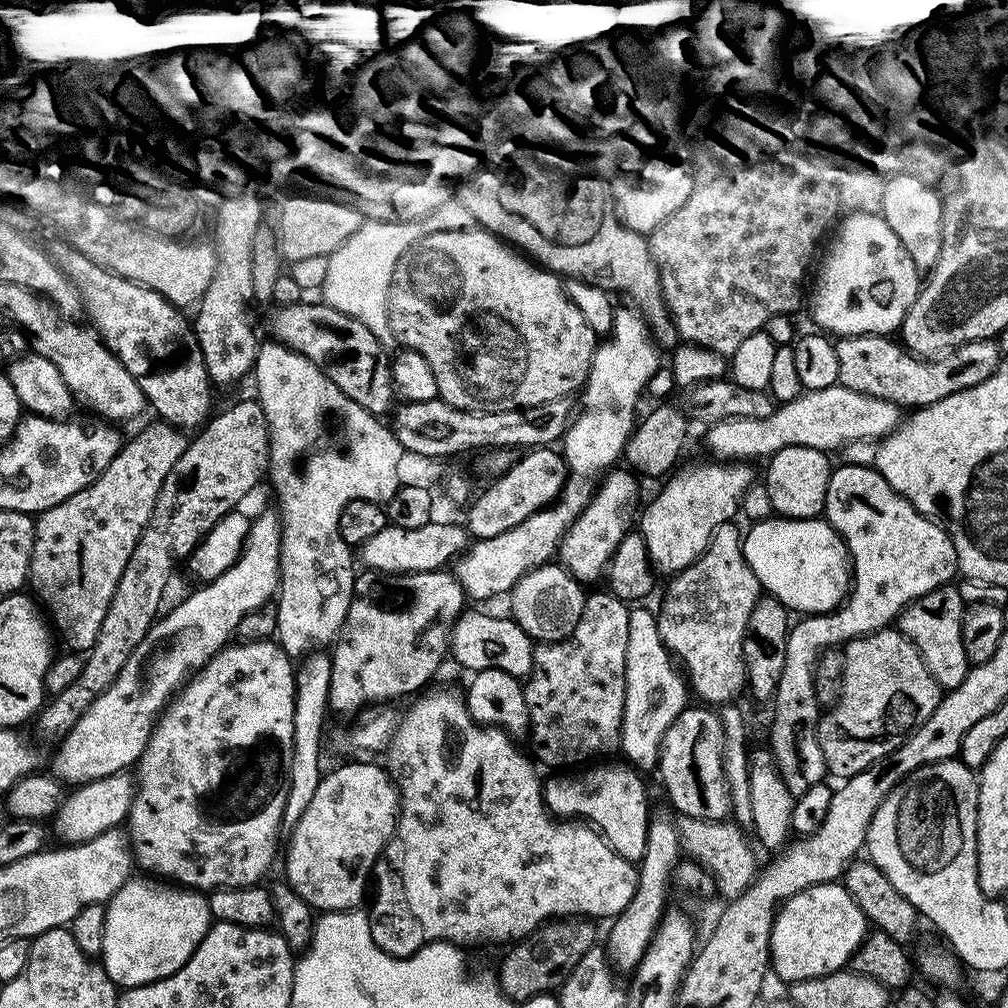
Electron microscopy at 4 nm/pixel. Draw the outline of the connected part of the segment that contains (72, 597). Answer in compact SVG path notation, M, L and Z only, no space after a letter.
M167 422L155 423L146 425L129 444L127 441L114 458L114 462L110 462L110 466L106 466L106 470L93 484L78 490L78 494L70 494L70 498L58 502L58 506L50 506L35 517L34 546L32 547L32 557L28 563L27 583L30 585L30 588L32 584L33 590L31 589L31 591L34 593L35 599L45 609L48 607L52 611L53 621L51 620L51 623L54 625L54 628L54 623L56 623L57 629L55 628L55 631L58 633L58 636L58 631L60 631L61 638L72 648L87 650L94 646L94 638L98 638L98 630L102 627L102 618L106 618L106 610L110 606L110 598L114 598L114 586L118 586L118 578L122 578L122 570L126 570L126 562L130 562L130 554L134 554L134 546L138 546L138 538L142 534L142 530L148 525L148 519L154 510L154 502L158 498L158 490L162 490L162 482L166 478L166 474L170 474L170 470L174 470L174 462L178 462L178 458L182 458L182 454L188 448L189 437L181 429L173 428Z

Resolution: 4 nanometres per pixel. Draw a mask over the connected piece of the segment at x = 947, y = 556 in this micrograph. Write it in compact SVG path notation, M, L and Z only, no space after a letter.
M841 463L832 468L832 476L828 480L826 486L826 502L822 513L823 519L827 520L828 524L836 533L844 539L844 544L848 547L850 557L850 591L843 604L834 612L827 614L816 614L811 617L812 632L810 639L818 642L822 646L840 646L849 640L854 640L858 636L868 636L872 632L878 632L889 627L888 624L897 619L900 613L908 607L909 604L915 602L918 598L922 598L926 594L930 594L930 590L935 588L945 587L949 583L948 580L953 575L957 575L958 569L956 566L956 551L954 550L954 542L948 537L947 530L942 527L937 521L929 520L927 516L923 516L915 506L911 504L904 496L900 496L894 486L890 486L890 482L886 482L886 478L882 478L882 474L878 474L878 470L867 468L866 466L854 466L853 464Z

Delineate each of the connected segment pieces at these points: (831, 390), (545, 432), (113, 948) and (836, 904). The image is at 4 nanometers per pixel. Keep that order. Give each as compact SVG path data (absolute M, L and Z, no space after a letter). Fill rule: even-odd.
M837 382L826 390L801 391L798 398L773 407L770 418L723 420L711 425L707 429L708 448L716 455L713 457L724 462L748 462L751 456L768 458L790 446L839 450L855 440L879 440L895 430L901 419L901 409L895 404L858 394Z
M563 396L529 408L467 412L450 406L439 398L426 402L410 400L395 405L391 413L393 416L392 420L390 419L390 427L396 433L405 453L412 455L413 452L416 456L429 456L432 460L438 459L439 456L456 456L472 446L484 446L486 450L546 448L555 445L563 437L573 415L572 402L569 397Z
M156 878L136 879L128 879L106 904L102 963L109 980L121 989L174 974L194 954L213 923L203 891Z
M843 883L819 884L813 888L794 894L780 905L773 921L770 934L770 968L773 973L784 979L784 982L818 978L827 972L841 971L851 961L856 945L864 939L870 925L867 918L858 910L854 898L844 889Z

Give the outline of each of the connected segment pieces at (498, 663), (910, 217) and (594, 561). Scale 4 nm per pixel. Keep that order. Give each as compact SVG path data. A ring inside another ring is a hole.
M465 610L456 619L454 629L454 656L464 668L469 668L469 673L475 674L487 668L506 670L506 674L517 678L527 677L532 671L534 654L532 637L518 626L516 621L504 616L491 616L488 612L471 612Z
M893 176L885 186L885 202L882 215L890 230L898 234L904 249L910 254L918 270L931 270L940 253L940 205L937 189L924 183L917 176Z
M631 471L603 473L602 479L595 485L594 491L584 508L579 509L576 521L567 525L560 539L558 560L572 573L573 578L581 582L596 580L605 575L612 555L618 550L622 538L630 531L628 511L636 500L637 477Z

